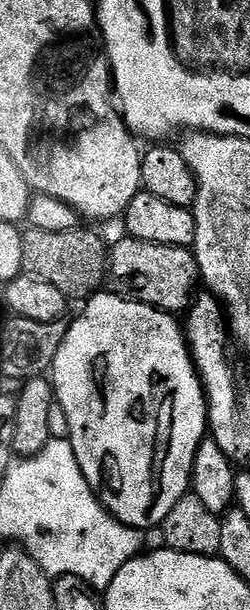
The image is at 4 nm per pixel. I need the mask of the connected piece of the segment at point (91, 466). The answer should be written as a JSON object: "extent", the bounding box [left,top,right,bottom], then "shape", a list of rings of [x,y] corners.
{"extent":[49,293,209,532],"shape":[[[96,293],[86,300],[83,312],[79,320],[73,322],[67,328],[67,336],[57,349],[55,364],[49,372],[53,380],[55,398],[65,409],[65,417],[69,417],[69,433],[73,453],[77,457],[77,465],[81,465],[81,473],[85,473],[85,481],[94,489],[95,495],[101,501],[101,505],[117,521],[125,525],[135,527],[138,531],[150,532],[150,527],[162,528],[165,517],[169,517],[173,505],[181,501],[191,491],[191,474],[193,473],[193,461],[197,457],[197,449],[203,439],[208,438],[209,424],[207,421],[207,393],[203,390],[203,380],[199,378],[199,372],[195,370],[195,361],[191,357],[191,349],[187,341],[184,328],[174,314],[159,311],[156,307],[150,307],[144,303],[136,303],[133,299],[125,299],[114,293]]]}

